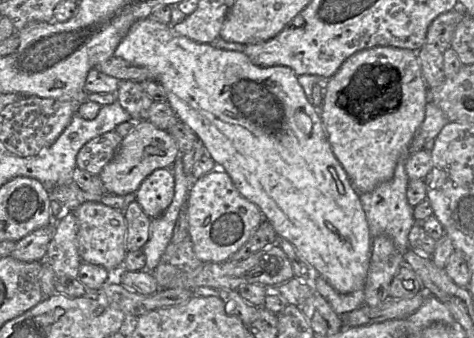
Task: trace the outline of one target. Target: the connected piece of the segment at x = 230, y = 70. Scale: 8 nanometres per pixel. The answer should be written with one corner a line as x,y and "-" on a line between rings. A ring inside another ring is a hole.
152,17
141,19
131,26
117,46
114,56
137,66
145,67
153,74
154,80
164,88
167,102
173,108
179,120
188,125
204,144
205,153
207,152
216,163
224,168
238,191
260,209
264,218
274,227
277,235
288,240
317,275
323,277
336,291
343,294
364,290
373,238
370,236
366,215
360,202
360,193
355,190
346,171
335,157
323,127
319,109
307,99
302,86
298,82
297,75
287,66
258,66
244,52
219,49
210,43
196,42
179,35
172,27
172,24
160,23

